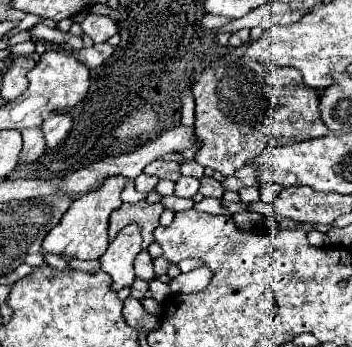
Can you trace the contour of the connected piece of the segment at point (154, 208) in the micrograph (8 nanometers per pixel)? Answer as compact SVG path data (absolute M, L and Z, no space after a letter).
M136 202L136 204L122 204L118 210L112 212L110 216L110 228L108 234L114 238L124 226L128 224L138 224L140 230L146 232L146 246L154 242L154 230L160 226L160 214L164 206L160 202L148 204L148 202Z

